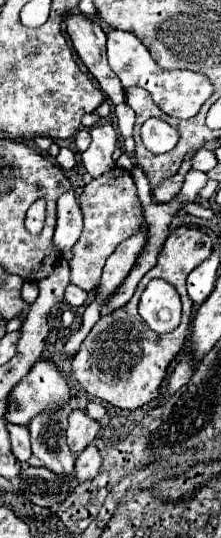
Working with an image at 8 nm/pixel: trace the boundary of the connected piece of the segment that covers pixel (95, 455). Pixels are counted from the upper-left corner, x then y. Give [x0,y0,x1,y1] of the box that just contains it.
[75,443,101,483]

